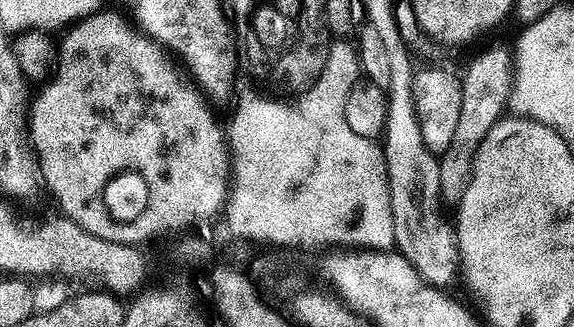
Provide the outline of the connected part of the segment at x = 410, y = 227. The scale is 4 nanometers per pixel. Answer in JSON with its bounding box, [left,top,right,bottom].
[384,37,458,283]

